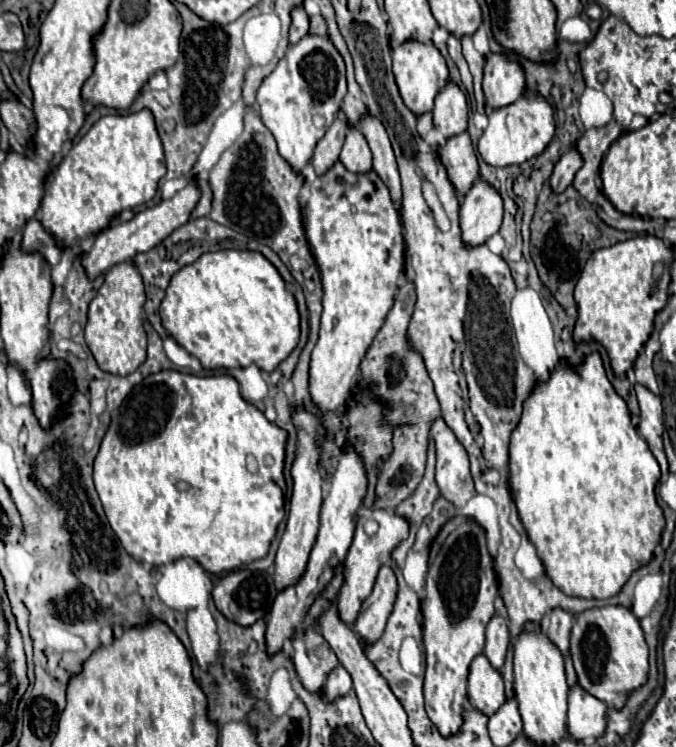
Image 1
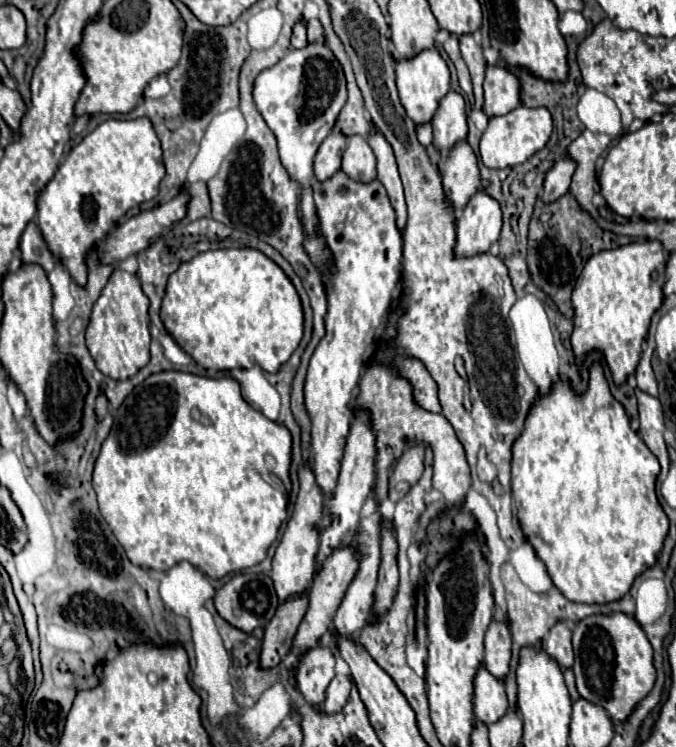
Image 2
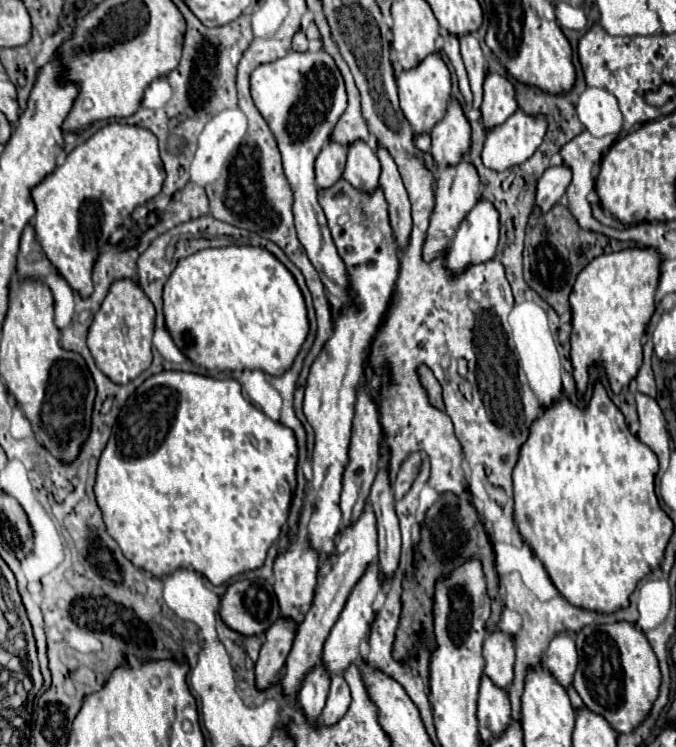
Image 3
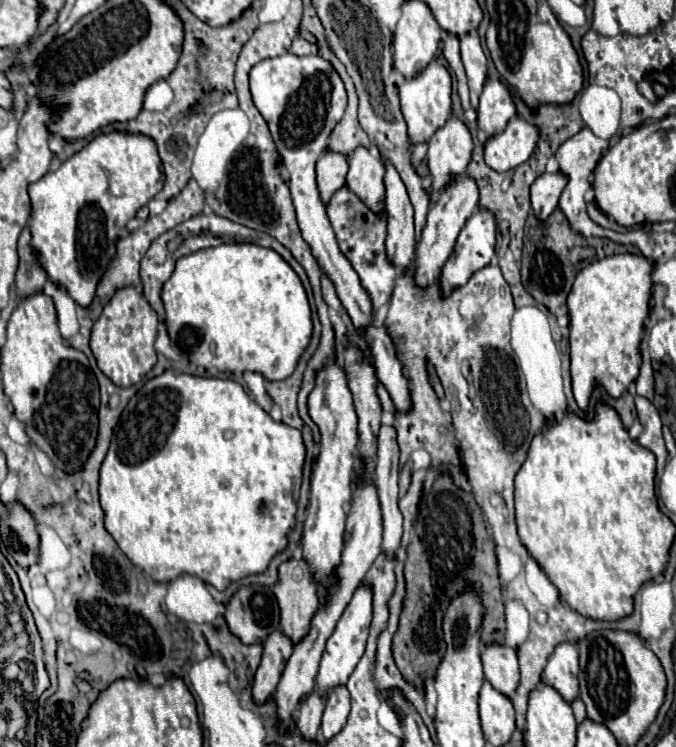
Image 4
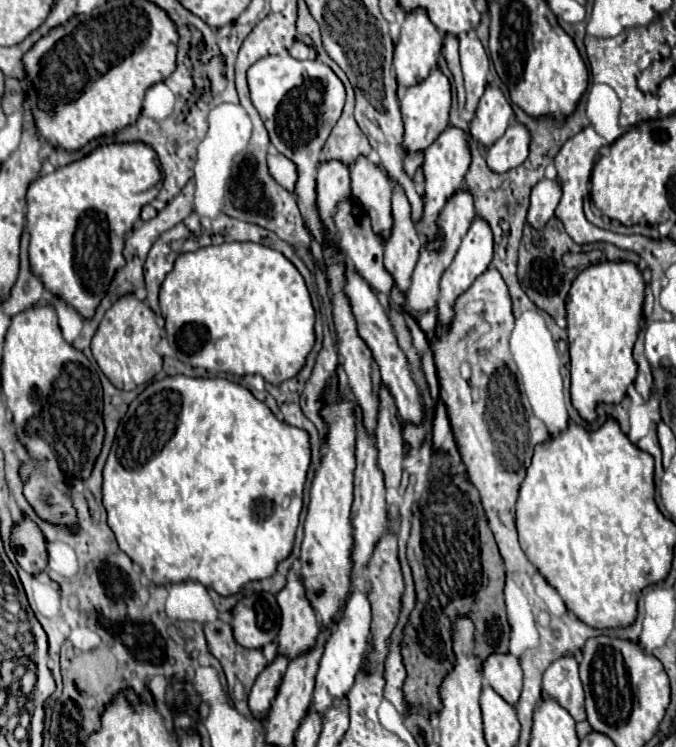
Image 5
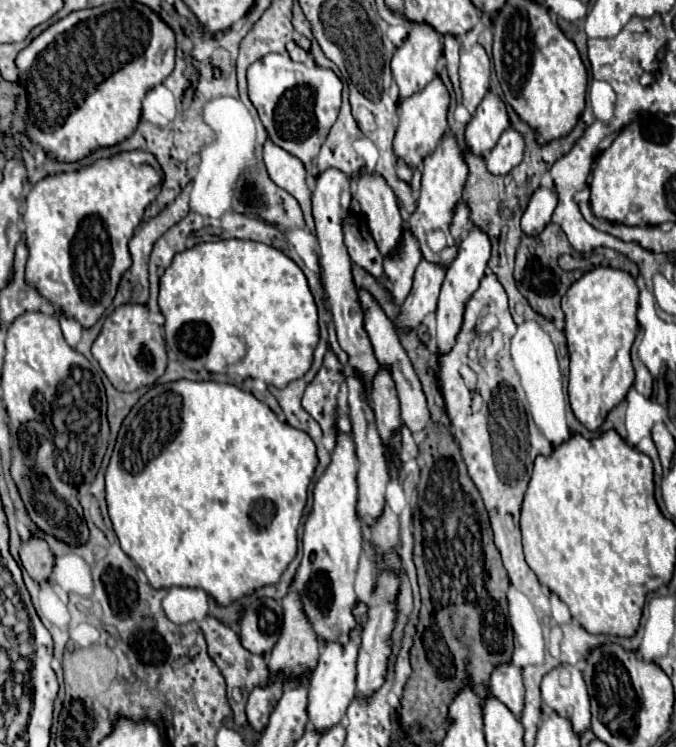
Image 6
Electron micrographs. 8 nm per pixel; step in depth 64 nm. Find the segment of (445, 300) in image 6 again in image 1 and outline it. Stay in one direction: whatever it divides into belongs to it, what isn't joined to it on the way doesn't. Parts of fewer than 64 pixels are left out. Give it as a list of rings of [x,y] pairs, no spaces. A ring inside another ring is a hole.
[[[478,178],[460,204],[460,226],[466,244],[482,244],[500,230],[502,198],[498,190]]]

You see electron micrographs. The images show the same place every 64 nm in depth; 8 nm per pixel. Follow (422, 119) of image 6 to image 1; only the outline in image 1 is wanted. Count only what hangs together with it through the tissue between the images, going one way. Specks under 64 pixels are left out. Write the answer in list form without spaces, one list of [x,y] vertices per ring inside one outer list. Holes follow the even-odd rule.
[[[406,40],[400,46],[392,48],[392,62],[394,62],[392,70],[396,76],[396,84],[400,88],[400,96],[404,98],[406,106],[416,116],[432,110],[436,94],[444,88],[444,84],[448,80],[448,66],[446,66],[446,60],[440,54],[440,50],[432,44],[424,44],[418,40]]]

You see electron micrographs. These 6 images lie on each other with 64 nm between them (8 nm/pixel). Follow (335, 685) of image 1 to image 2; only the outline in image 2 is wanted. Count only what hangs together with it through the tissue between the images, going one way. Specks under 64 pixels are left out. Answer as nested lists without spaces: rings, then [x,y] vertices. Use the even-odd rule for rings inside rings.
[[[336,674],[336,676],[332,678],[332,682],[328,684],[328,688],[326,688],[326,698],[324,698],[322,708],[328,710],[328,712],[336,712],[336,710],[340,710],[340,708],[344,706],[344,702],[348,700],[350,688],[352,688],[350,676]]]

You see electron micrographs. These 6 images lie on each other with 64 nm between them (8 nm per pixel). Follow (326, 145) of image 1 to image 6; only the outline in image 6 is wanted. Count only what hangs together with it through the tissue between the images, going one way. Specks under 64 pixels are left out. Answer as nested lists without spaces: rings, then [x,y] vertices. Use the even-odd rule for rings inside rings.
[[[328,168],[324,172],[318,174],[316,184],[314,184],[314,192],[312,192],[312,216],[316,222],[316,234],[318,234],[318,246],[320,246],[320,266],[322,266],[322,282],[328,294],[328,304],[330,304],[330,312],[334,316],[334,326],[336,326],[336,334],[338,334],[338,342],[342,346],[342,350],[348,354],[348,370],[354,372],[364,386],[366,396],[370,398],[372,392],[372,380],[380,370],[380,364],[374,358],[372,352],[372,344],[366,336],[366,330],[362,326],[362,310],[360,310],[360,302],[356,298],[356,286],[350,274],[350,256],[346,252],[344,246],[344,238],[342,238],[342,218],[344,214],[348,214],[350,210],[350,200],[352,200],[352,178],[348,174],[344,174],[338,168]]]

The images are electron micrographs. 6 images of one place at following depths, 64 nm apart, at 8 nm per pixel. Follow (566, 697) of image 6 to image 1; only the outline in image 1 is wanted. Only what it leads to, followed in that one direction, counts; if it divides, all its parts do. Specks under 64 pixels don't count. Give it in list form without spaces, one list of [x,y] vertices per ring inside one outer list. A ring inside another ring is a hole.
[[[552,608],[548,612],[548,628],[544,628],[544,632],[548,634],[548,638],[552,638],[552,642],[556,642],[562,654],[568,654],[568,648],[570,648],[570,642],[568,642],[570,628],[572,628],[572,614],[568,614],[562,608]]]

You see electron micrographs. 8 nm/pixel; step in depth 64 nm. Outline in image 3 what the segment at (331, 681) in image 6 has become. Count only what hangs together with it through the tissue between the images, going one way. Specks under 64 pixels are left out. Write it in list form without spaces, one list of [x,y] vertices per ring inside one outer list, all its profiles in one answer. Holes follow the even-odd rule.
[[[372,562],[368,564],[368,570],[362,574],[360,582],[356,582],[356,586],[352,588],[350,596],[348,596],[348,602],[344,604],[344,610],[340,612],[340,618],[336,620],[334,628],[330,630],[330,636],[326,638],[324,642],[324,652],[322,652],[322,660],[326,664],[326,668],[330,672],[334,670],[340,670],[340,668],[348,668],[358,656],[358,646],[360,646],[360,640],[366,638],[368,634],[368,624],[372,622],[374,618],[374,610],[372,610],[372,604],[374,604],[374,598],[376,594],[380,592],[380,580],[378,580],[378,562]]]

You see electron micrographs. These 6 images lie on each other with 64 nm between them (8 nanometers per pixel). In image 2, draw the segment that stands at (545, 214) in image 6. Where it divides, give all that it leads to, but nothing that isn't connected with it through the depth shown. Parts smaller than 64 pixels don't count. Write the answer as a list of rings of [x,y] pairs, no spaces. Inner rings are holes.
[[[568,156],[558,160],[552,166],[552,170],[546,174],[546,180],[544,180],[544,190],[542,190],[544,202],[552,202],[568,192],[574,170],[576,170],[576,162]]]

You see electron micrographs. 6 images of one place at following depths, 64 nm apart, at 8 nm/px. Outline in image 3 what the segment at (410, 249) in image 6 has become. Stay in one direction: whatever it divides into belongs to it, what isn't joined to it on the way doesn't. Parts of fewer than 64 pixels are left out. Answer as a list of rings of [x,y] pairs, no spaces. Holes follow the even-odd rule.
[[[382,144],[376,146],[376,156],[378,156],[380,166],[382,166],[380,186],[384,190],[388,206],[390,206],[390,224],[392,224],[392,230],[396,234],[400,248],[404,248],[408,244],[408,234],[412,230],[408,194],[404,190],[404,184],[402,184],[402,178],[398,174],[394,158],[390,156],[390,152]]]

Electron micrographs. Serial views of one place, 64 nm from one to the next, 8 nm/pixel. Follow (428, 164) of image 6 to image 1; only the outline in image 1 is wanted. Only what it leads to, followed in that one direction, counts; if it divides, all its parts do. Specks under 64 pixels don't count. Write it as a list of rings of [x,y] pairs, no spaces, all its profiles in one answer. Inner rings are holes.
[[[448,80],[446,86],[436,96],[432,114],[434,114],[434,126],[444,134],[444,138],[460,134],[468,128],[466,96],[452,80]]]

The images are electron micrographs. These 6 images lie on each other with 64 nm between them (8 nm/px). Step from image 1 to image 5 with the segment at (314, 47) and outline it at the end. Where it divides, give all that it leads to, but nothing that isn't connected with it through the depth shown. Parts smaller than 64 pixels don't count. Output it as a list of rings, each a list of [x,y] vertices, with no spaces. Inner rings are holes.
[[[284,54],[260,58],[248,70],[248,86],[252,104],[264,120],[272,146],[296,164],[298,180],[294,194],[308,234],[322,246],[322,250],[330,246],[336,248],[336,244],[330,242],[330,234],[322,224],[316,204],[316,166],[320,162],[324,142],[342,114],[346,100],[344,84],[328,64],[320,60],[296,60],[290,54]],[[346,260],[346,270],[344,270],[342,292],[344,292],[344,296],[350,302],[350,308],[352,308],[352,314],[356,318],[356,326],[358,326],[360,338],[368,344],[368,348],[372,350],[372,358],[380,366],[382,382],[390,390],[390,394],[392,394],[392,398],[396,402],[400,418],[406,420],[406,422],[418,424],[422,420],[422,396],[420,396],[418,386],[412,380],[412,374],[410,374],[410,368],[408,368],[408,360],[406,360],[404,352],[400,350],[400,346],[396,342],[396,334],[392,330],[392,324],[390,324],[382,304],[378,302],[376,294],[370,290],[370,286],[364,282],[364,278],[360,278],[360,274],[354,270],[352,262],[348,262],[348,260]]]

